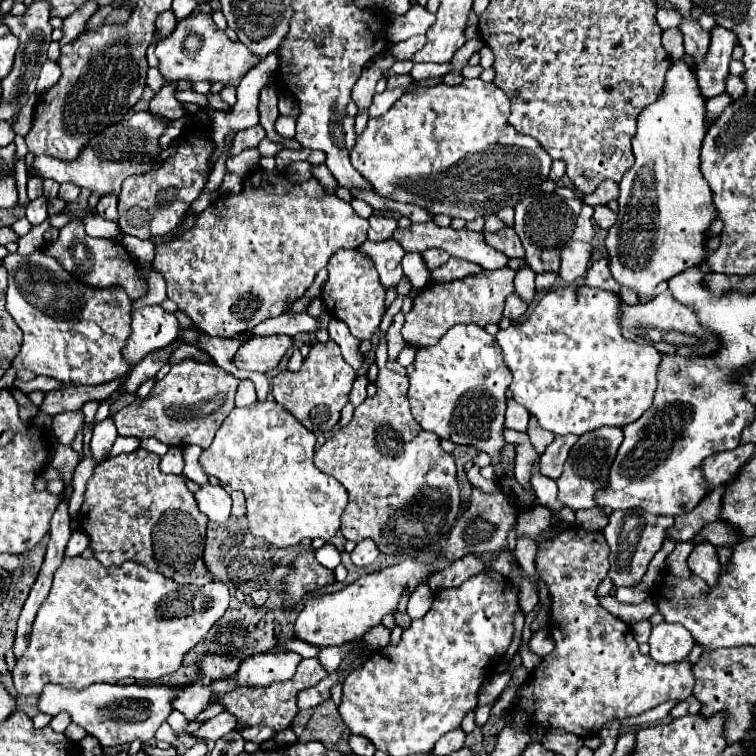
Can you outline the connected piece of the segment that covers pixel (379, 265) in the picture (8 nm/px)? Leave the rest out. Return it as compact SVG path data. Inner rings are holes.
M388 239L384 243L366 241L358 249L362 249L364 253L370 253L370 257L372 257L372 261L380 273L380 279L386 283L386 287L398 285L398 281L402 279L400 261L404 257L404 249L396 239Z

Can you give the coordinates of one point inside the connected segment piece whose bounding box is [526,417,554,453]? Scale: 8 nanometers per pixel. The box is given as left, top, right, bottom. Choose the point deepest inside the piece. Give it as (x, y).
(540, 437)

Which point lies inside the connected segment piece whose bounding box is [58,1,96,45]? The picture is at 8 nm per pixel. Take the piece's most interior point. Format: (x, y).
(73, 24)

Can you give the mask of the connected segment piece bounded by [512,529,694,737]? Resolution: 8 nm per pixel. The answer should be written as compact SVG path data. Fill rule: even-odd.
M564 529L554 537L544 539L538 545L536 553L536 571L540 579L548 585L552 607L550 607L550 633L556 643L554 651L542 659L542 663L530 673L526 685L522 685L516 693L512 709L524 709L530 715L530 723L540 723L548 727L562 727L568 733L586 737L596 735L606 721L618 717L636 717L644 711L658 707L664 701L676 699L684 701L692 693L694 677L692 665L682 661L680 665L660 665L652 661L648 655L640 655L638 643L632 637L632 629L628 623L620 621L612 613L608 613L596 597L596 587L608 575L608 543L600 531L580 533L580 529Z

